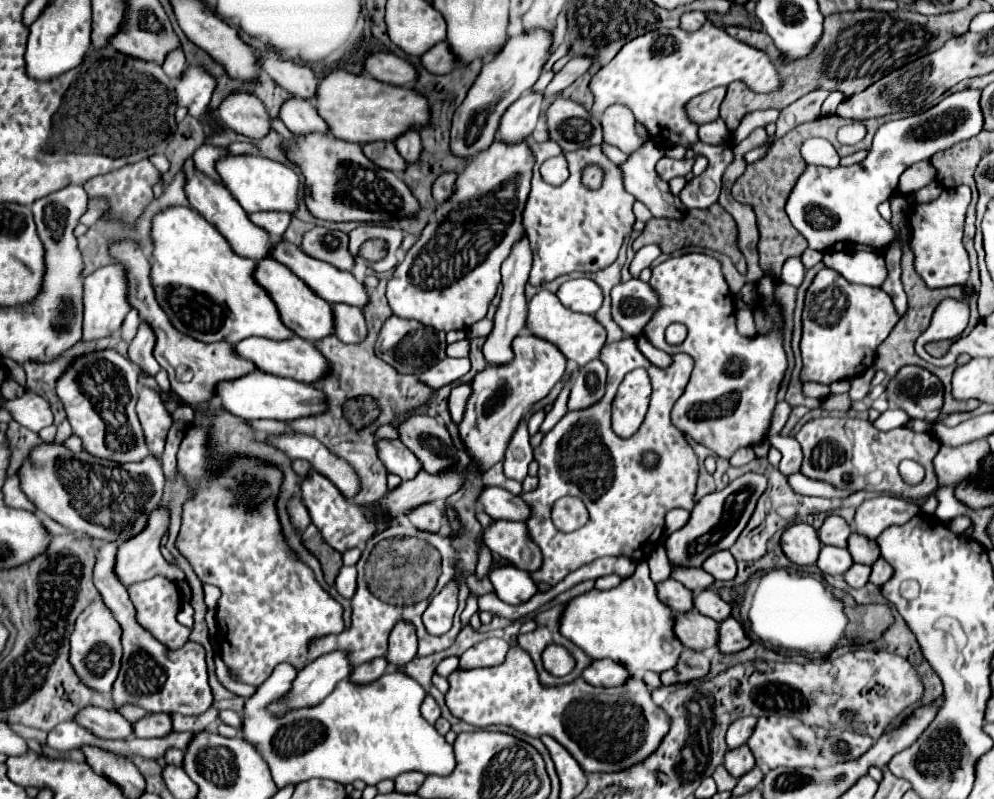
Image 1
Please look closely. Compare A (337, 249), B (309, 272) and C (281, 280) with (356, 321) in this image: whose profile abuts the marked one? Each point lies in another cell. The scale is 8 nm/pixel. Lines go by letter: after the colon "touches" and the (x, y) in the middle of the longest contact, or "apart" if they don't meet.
A: apart
B: touches (348, 304)
C: touches (335, 318)

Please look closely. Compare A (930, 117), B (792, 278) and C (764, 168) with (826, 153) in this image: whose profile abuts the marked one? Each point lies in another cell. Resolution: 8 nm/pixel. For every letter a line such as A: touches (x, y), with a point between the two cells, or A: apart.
A: touches (823, 166)
B: apart
C: touches (821, 137)

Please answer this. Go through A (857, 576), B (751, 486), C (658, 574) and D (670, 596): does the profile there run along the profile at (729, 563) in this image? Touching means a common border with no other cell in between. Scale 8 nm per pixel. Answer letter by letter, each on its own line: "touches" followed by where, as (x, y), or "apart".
A: apart
B: touches (712, 555)
C: apart
D: apart

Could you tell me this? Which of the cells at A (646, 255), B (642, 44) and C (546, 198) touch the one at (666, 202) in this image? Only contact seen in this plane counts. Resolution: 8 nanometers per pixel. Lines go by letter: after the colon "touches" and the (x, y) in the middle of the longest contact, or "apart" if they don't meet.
A: apart
B: touches (656, 143)
C: touches (624, 184)

